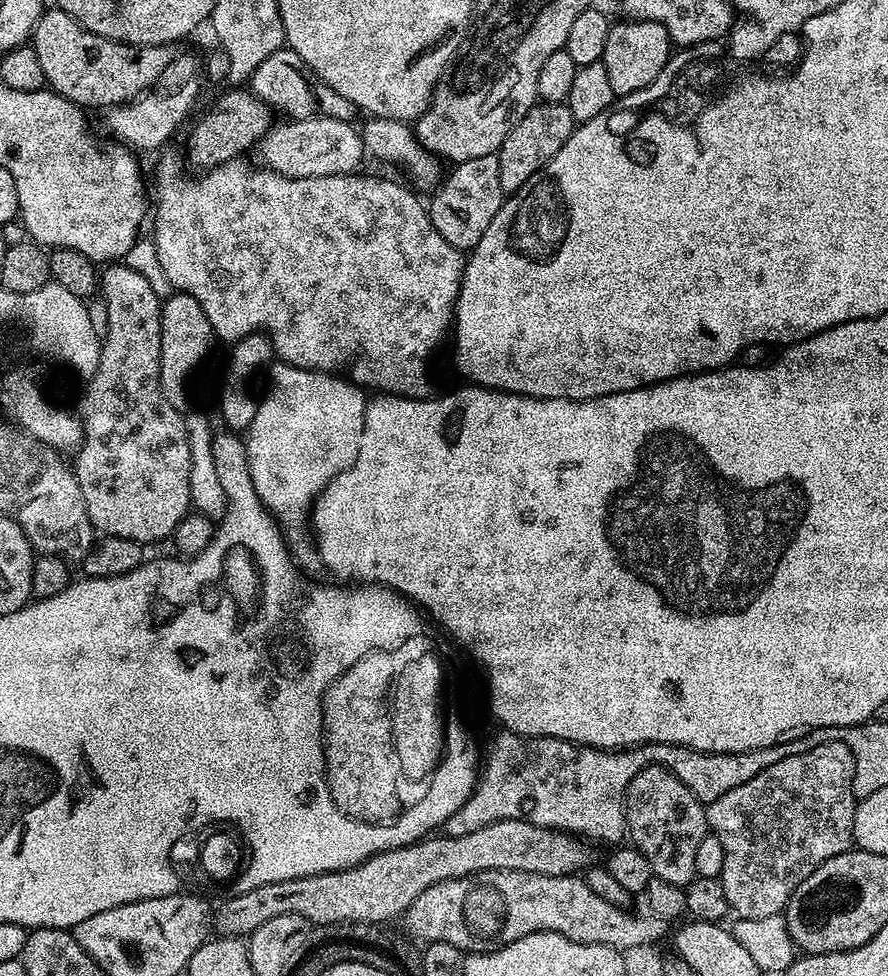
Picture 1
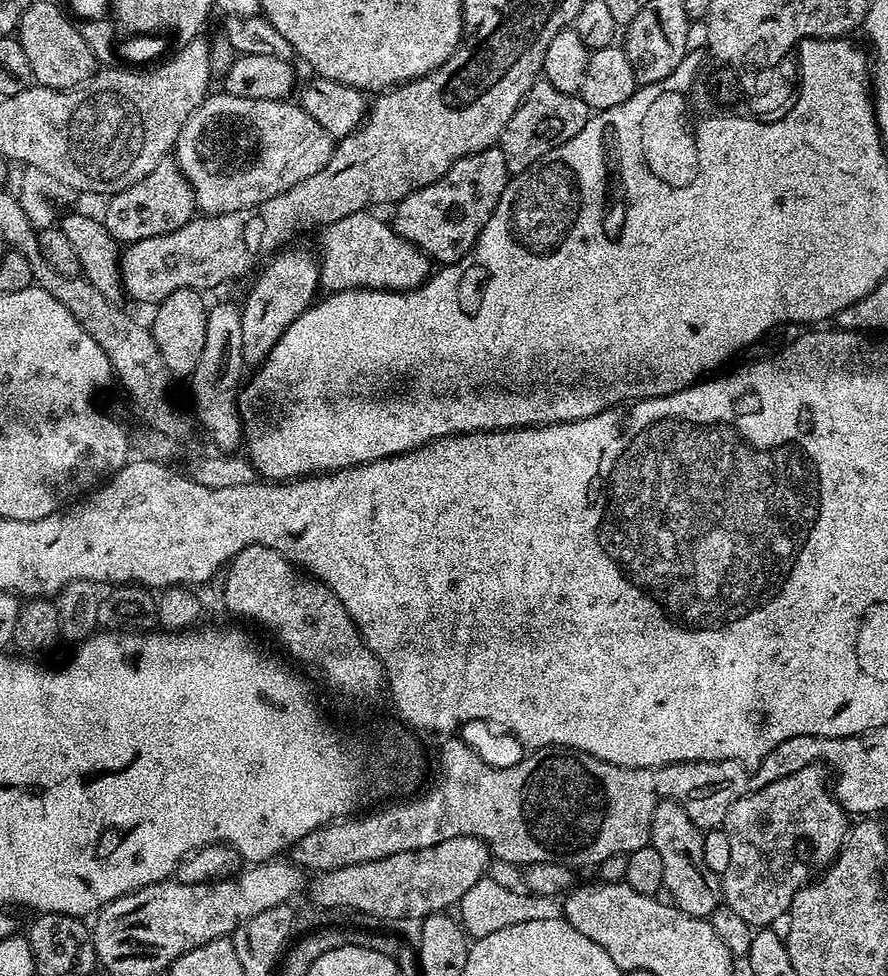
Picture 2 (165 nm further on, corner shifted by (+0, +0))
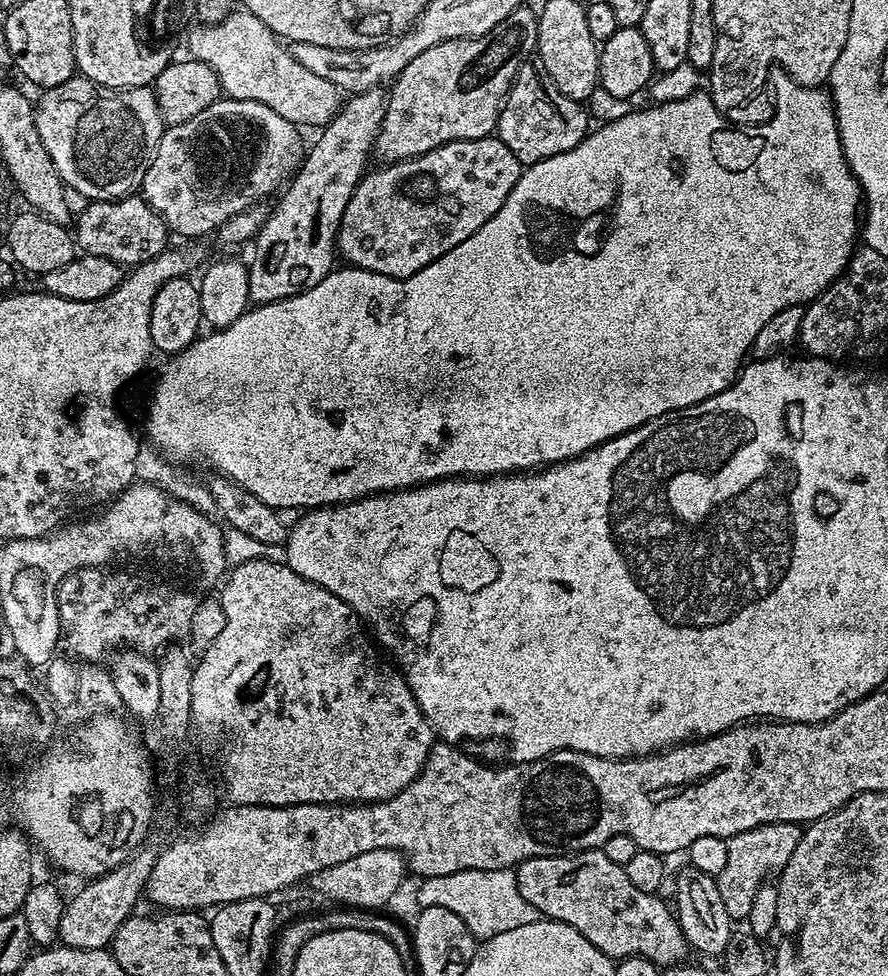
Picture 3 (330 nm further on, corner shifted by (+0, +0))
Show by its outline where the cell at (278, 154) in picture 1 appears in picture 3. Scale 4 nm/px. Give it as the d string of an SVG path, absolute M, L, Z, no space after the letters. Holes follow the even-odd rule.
M215 100L194 114L194 118L165 127L156 147L156 155L144 175L144 201L164 219L175 235L177 232L177 237L205 237L206 232L212 232L215 228L217 231L234 214L268 198L264 196L272 191L275 193L285 183L289 175L288 159L292 152L300 148L300 132L297 125L282 118L282 114L274 114L270 106L257 100Z

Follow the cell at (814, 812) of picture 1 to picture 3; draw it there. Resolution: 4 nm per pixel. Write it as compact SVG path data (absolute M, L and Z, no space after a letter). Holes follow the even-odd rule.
M760 824L745 832L727 837L728 855L726 867L716 877L718 894L722 894L722 906L726 906L726 914L730 914L733 922L747 921L750 906L754 902L754 894L771 874L779 873L786 866L796 841L800 839L801 829L796 824Z

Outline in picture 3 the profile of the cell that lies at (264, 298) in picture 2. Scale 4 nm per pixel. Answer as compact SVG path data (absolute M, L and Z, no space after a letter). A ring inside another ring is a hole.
M380 86L349 95L335 118L319 129L320 137L313 142L296 177L294 172L279 193L280 201L269 211L262 230L256 235L256 253L248 264L248 299L253 305L305 292L333 271L332 252L334 256L338 248L336 233L340 218L356 183L366 171L364 163L380 132L385 103L386 92Z

